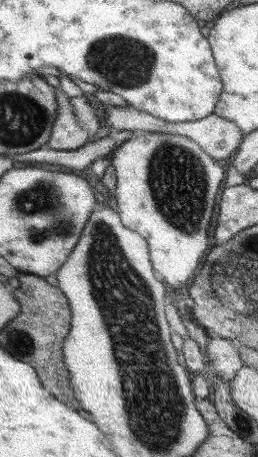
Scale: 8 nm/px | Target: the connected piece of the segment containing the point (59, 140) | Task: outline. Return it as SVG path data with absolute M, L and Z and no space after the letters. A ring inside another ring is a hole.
M59 90L58 115L48 145L55 150L72 151L89 143L90 132L78 121L72 98Z

